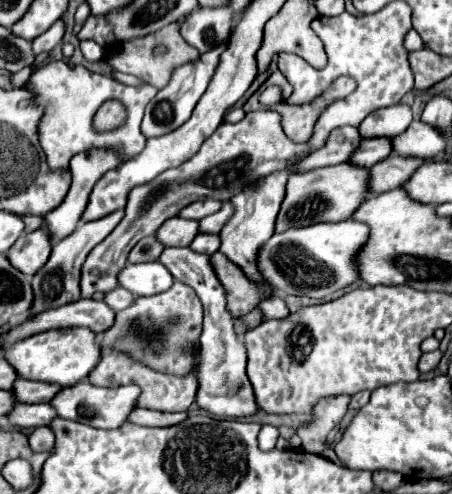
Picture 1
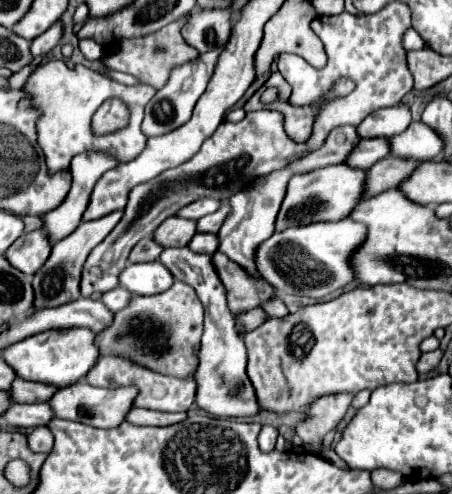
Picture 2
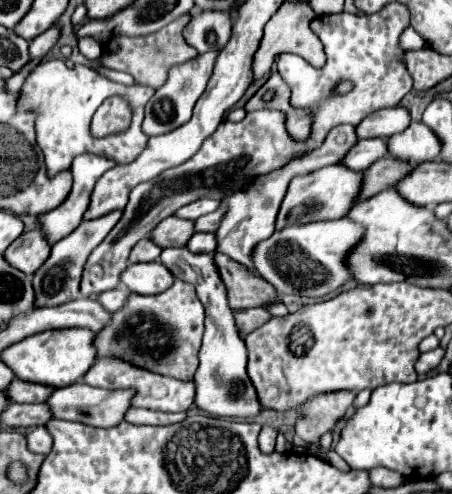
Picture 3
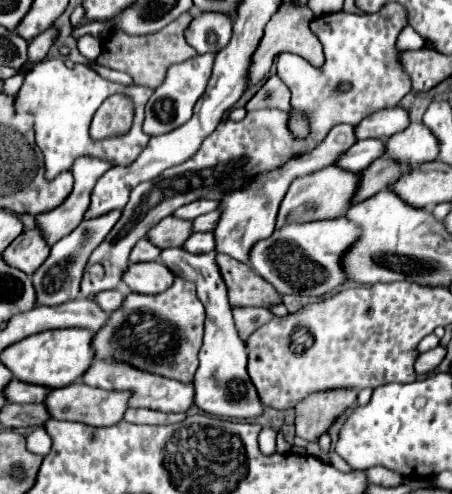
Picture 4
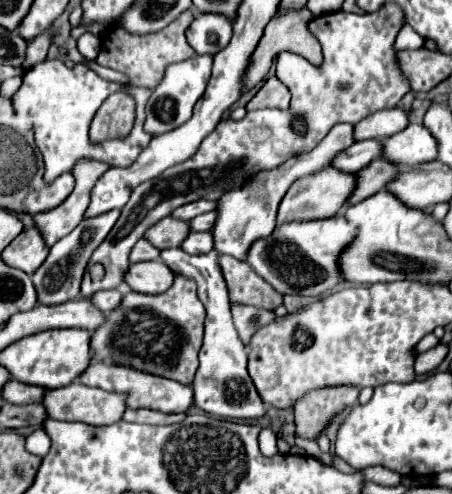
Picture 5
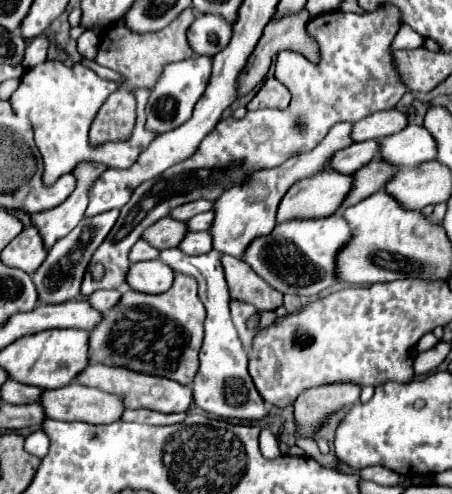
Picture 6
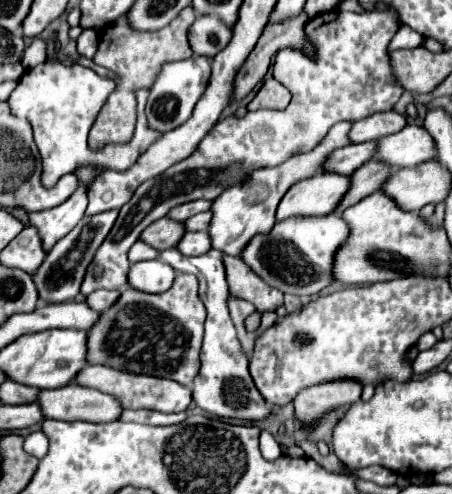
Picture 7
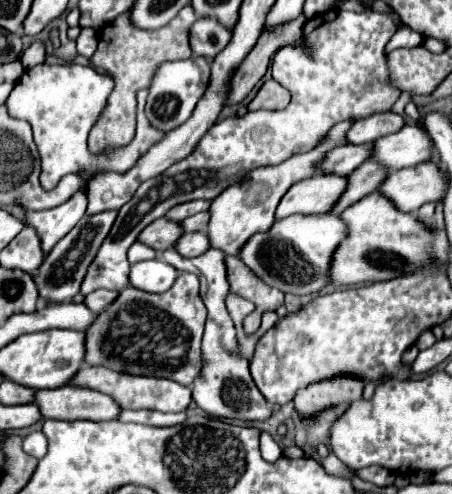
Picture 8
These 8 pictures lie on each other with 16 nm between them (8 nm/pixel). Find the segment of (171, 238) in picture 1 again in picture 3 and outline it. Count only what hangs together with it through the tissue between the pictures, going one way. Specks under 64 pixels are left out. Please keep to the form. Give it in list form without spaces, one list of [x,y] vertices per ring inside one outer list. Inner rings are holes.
[[[176,216],[164,218],[152,232],[152,242],[160,244],[160,248],[170,248],[170,246],[184,246],[188,238],[194,234],[194,222],[192,220],[182,220]]]

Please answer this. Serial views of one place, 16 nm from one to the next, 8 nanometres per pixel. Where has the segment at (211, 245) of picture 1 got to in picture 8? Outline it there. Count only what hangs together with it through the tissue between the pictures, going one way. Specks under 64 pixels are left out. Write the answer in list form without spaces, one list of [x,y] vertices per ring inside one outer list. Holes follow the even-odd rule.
[[[190,232],[190,234],[182,234],[174,248],[186,258],[196,258],[210,248],[210,240],[206,232]]]

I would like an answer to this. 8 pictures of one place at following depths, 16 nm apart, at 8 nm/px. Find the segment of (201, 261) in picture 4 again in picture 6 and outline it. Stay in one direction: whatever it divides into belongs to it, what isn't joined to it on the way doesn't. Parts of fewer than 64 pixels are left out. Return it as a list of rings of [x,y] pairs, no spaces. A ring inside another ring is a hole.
[[[178,248],[160,252],[162,262],[166,262],[174,272],[192,274],[198,280],[198,296],[206,306],[206,332],[204,344],[200,349],[200,370],[192,382],[194,402],[208,414],[218,418],[238,418],[238,420],[262,420],[268,416],[268,406],[260,392],[256,390],[250,374],[248,374],[248,356],[236,336],[236,328],[228,310],[228,284],[222,268],[222,254],[218,250],[210,250],[202,256],[186,256]]]

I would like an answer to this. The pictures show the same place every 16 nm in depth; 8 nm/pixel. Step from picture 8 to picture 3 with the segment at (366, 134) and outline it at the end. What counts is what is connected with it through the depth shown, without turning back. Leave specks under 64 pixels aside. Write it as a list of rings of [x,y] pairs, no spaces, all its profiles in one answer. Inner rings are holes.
[[[402,106],[384,108],[370,116],[366,116],[356,126],[356,136],[360,138],[390,138],[402,130],[406,130],[410,124],[410,114]]]

